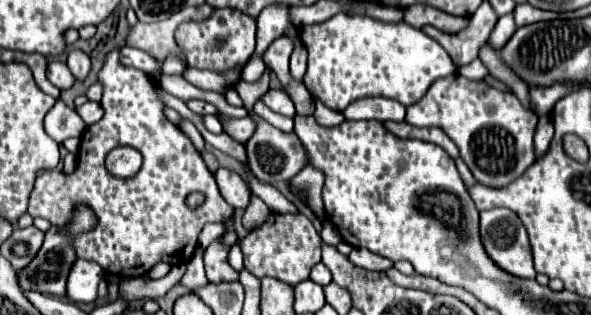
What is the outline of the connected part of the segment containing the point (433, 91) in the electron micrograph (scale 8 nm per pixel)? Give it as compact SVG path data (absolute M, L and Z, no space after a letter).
M459 73L437 79L421 101L407 107L405 121L415 127L443 129L459 147L461 159L471 169L473 177L487 187L507 187L535 161L533 133L537 115L513 93L501 93L485 81L469 81Z

